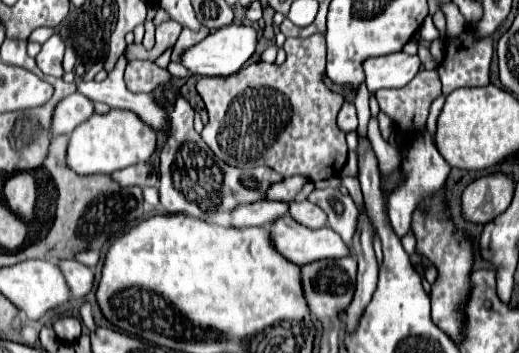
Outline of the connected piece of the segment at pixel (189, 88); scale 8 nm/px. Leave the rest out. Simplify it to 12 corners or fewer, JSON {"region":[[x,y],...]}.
{"region":[[193,75],[180,88],[182,98],[198,111],[204,125],[208,113],[196,91],[200,76]]}

